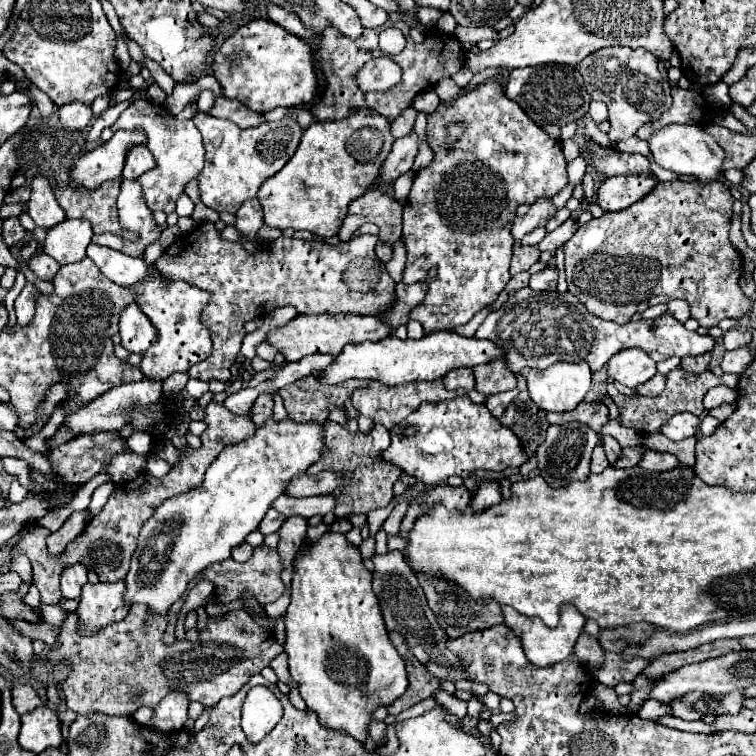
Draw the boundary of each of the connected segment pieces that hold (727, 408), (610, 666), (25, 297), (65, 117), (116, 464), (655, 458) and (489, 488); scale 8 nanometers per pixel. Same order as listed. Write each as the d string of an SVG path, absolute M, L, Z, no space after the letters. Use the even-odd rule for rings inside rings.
M723 404L718 406L718 408L712 408L712 410L708 410L714 418L718 418L720 422L726 422L728 418L730 418L730 414L734 412L735 404Z
M608 652L604 658L602 668L598 670L598 680L604 686L616 686L620 682L632 682L652 660L642 660L640 656L628 660L622 660L620 654Z
M28 282L28 284L24 286L24 290L20 292L16 304L14 304L14 306L16 306L16 318L18 318L18 324L26 324L26 322L32 318L36 296L38 296L36 286L34 286L32 282Z
M72 102L58 108L58 124L64 130L84 130L88 128L90 118L92 118L90 106L84 106L82 102Z
M122 452L112 458L110 468L106 468L108 474L112 474L114 482L130 482L134 480L146 466L146 458L136 452Z
M646 452L638 464L640 468L644 470L650 470L650 472L668 472L668 470L674 470L680 466L678 458L672 456L672 454L666 454L666 452Z
M484 480L480 484L480 490L478 494L472 498L472 506L474 508L486 508L486 506L494 506L502 500L502 494L500 494L500 484L496 480Z

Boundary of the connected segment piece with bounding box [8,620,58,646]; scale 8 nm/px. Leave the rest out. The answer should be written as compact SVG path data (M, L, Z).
M8 620L22 636L30 638L30 640L42 640L48 646L54 646L54 638L58 636L58 630L54 630L52 626L48 626L46 622L42 624L30 624L30 622L22 622L22 620Z

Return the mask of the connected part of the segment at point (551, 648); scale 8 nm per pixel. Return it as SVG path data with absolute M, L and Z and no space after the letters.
M574 606L562 608L562 618L556 628L548 628L540 618L526 618L526 616L518 614L516 610L502 610L502 612L504 612L506 626L512 628L518 634L518 638L522 638L526 658L538 668L546 668L556 662L566 660L574 652L574 644L576 644L578 636L582 634L584 622L586 622L586 618L582 618L582 614L578 614L578 610L574 610Z

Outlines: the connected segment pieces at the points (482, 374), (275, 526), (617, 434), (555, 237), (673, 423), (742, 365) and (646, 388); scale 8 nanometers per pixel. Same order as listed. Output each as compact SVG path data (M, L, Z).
M490 362L486 366L476 366L474 376L476 376L476 390L486 398L496 392L516 388L516 376L508 370L504 362Z
M270 508L270 510L268 510L268 514L264 516L264 520L260 522L258 530L260 530L262 534L272 534L272 532L278 532L284 520L286 520L286 516L284 516L284 514L280 514L278 510Z
M608 420L608 424L602 428L602 434L610 434L612 438L616 438L622 448L642 444L642 434L640 432L636 432L632 428L626 428L626 426L620 426L620 422L616 422L616 420Z
M568 218L562 226L558 226L556 230L552 230L552 232L548 232L548 234L544 236L544 240L538 244L538 250L540 250L540 252L544 252L544 250L554 252L554 250L560 248L566 240L570 240L574 232L576 232L576 220Z
M678 412L660 428L660 432L664 436L668 436L670 440L678 442L678 440L684 440L686 436L696 436L698 426L700 426L698 416L694 416L690 412Z
M744 344L736 350L730 350L724 354L724 360L720 364L722 372L732 372L732 374L742 374L746 370L746 366L752 362L752 354L750 354L750 346Z
M656 374L652 380L648 380L648 382L640 384L640 386L636 386L634 390L636 390L636 394L638 394L638 396L654 398L654 396L658 396L658 394L664 390L664 382L666 382L666 376Z

